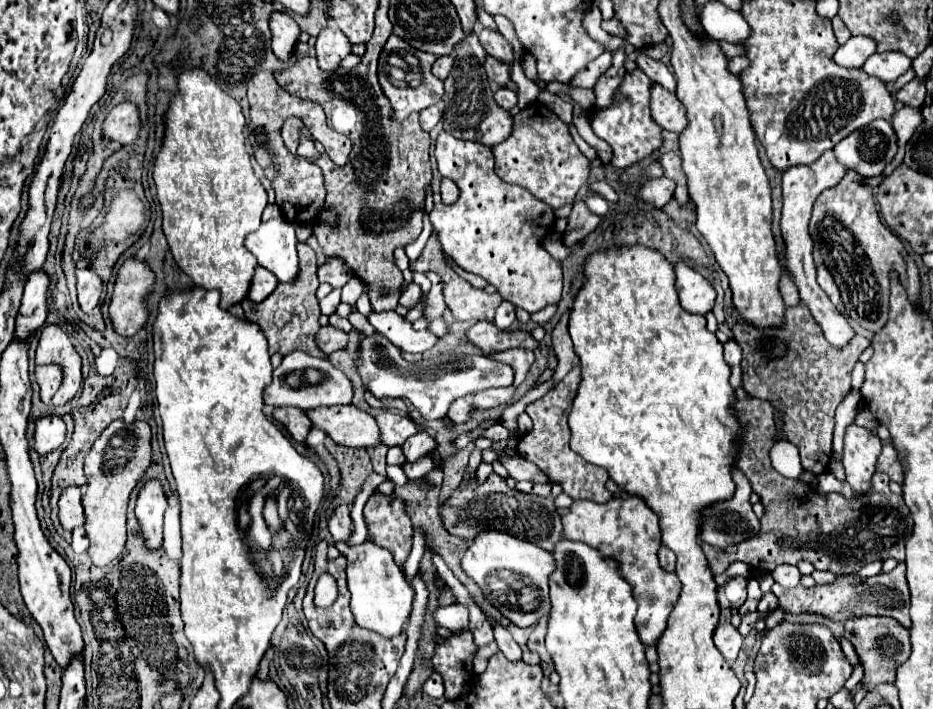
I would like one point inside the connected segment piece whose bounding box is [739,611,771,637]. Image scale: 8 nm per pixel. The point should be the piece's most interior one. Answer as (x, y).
(748, 623)

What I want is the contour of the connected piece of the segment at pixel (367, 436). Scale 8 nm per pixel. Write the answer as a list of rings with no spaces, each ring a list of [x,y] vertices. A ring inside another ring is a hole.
[[[355,405],[319,407],[307,411],[315,427],[333,437],[345,447],[377,447],[381,445],[381,431],[375,417]]]

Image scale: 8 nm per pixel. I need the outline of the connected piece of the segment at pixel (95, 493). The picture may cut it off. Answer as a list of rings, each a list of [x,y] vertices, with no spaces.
[[[123,419],[111,421],[111,425],[99,435],[93,443],[91,451],[85,457],[85,475],[87,475],[87,491],[83,493],[85,507],[85,531],[89,539],[89,555],[95,565],[113,563],[125,547],[127,529],[125,515],[131,491],[145,475],[151,465],[151,429],[145,421],[125,423]]]

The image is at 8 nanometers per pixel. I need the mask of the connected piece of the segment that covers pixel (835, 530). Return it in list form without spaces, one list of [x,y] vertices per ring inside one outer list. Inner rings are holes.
[[[739,399],[735,411],[739,411],[741,421],[747,425],[737,467],[761,497],[765,515],[761,519],[759,535],[743,541],[743,545],[719,549],[703,543],[709,567],[715,575],[723,573],[733,561],[745,561],[755,571],[773,571],[781,563],[797,565],[797,561],[805,559],[819,571],[847,575],[857,573],[871,561],[883,561],[889,557],[895,557],[897,561],[905,559],[905,541],[911,537],[911,517],[903,505],[903,497],[899,513],[899,495],[889,491],[889,477],[885,473],[875,473],[869,491],[845,499],[845,505],[839,503],[839,511],[835,509],[831,513],[827,511],[825,493],[799,479],[787,479],[773,469],[769,459],[769,451],[775,443],[773,405],[763,399]]]

